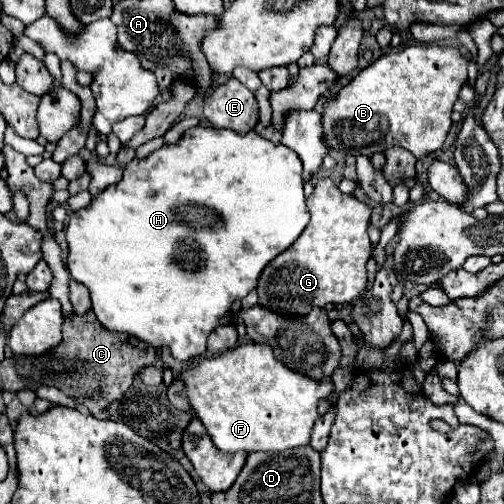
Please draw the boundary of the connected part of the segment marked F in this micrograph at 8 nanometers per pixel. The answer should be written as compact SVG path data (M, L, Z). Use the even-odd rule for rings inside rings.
M257 343L237 345L217 357L209 357L209 359L205 357L195 363L183 365L177 379L185 387L185 395L191 405L191 411L201 419L215 447L221 453L235 453L235 451L247 451L247 453L249 451L273 451L277 453L277 451L285 451L291 447L309 445L311 427L315 419L319 417L317 403L323 397L331 399L331 393L333 393L331 379L323 379L323 383L315 383L313 379L307 379L305 375L299 375L283 367L273 357L271 347L257 345Z

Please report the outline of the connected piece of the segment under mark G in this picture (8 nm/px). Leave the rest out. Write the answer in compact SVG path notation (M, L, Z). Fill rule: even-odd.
M319 179L315 191L307 197L307 209L311 213L311 221L305 227L303 235L287 249L283 255L277 255L261 273L257 283L259 305L287 317L305 317L313 307L325 307L329 303L343 305L355 301L367 287L367 269L365 263L371 255L371 241L367 235L371 209L357 201L353 195L343 195L331 179Z

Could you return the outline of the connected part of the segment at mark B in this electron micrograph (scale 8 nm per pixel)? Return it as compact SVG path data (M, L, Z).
M411 45L403 51L391 51L383 57L379 57L377 61L373 61L369 67L365 67L351 83L347 83L335 97L327 97L323 101L323 141L329 149L337 149L343 151L345 155L365 155L365 157L373 157L375 153L381 153L393 145L399 145L407 151L411 151L417 159L423 157L427 151L439 151L441 145L445 143L445 137L449 133L451 127L451 111L453 111L453 103L459 97L459 89L461 85L467 81L467 59L459 53L459 49L455 47L439 47L439 45L429 45L429 47L421 47L421 45Z

